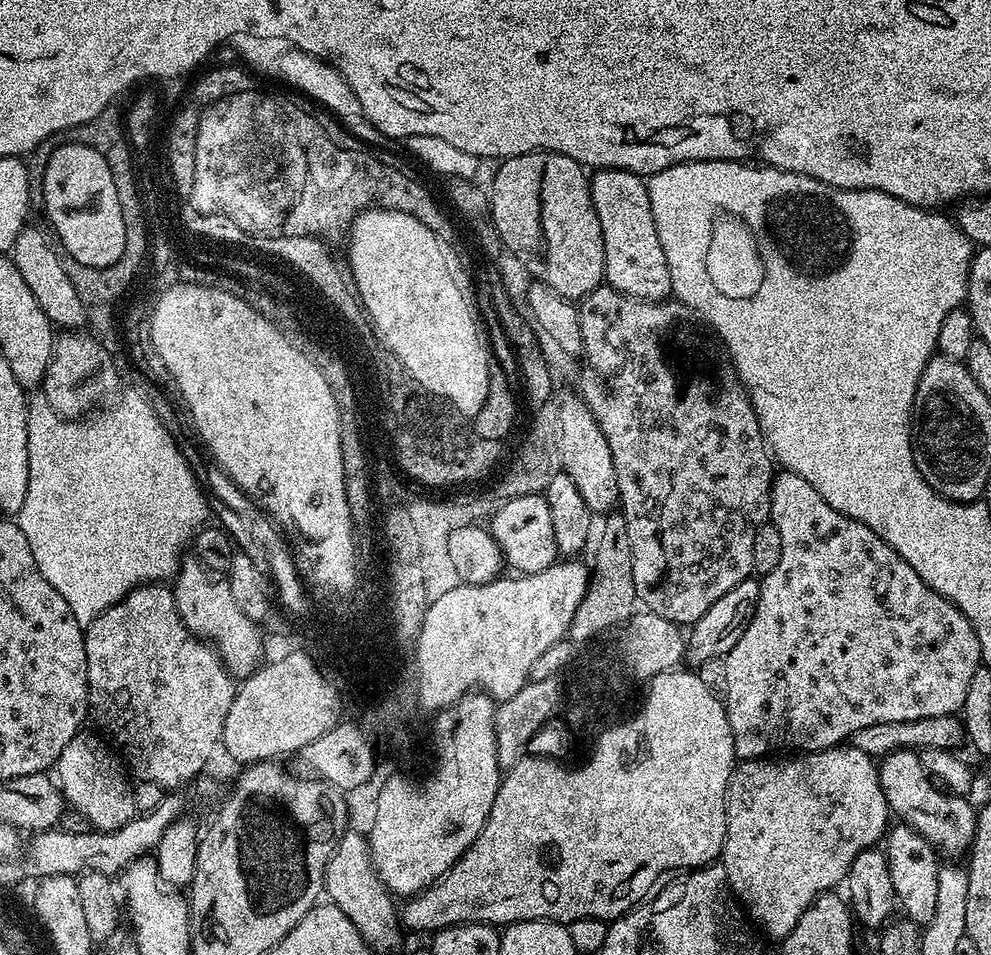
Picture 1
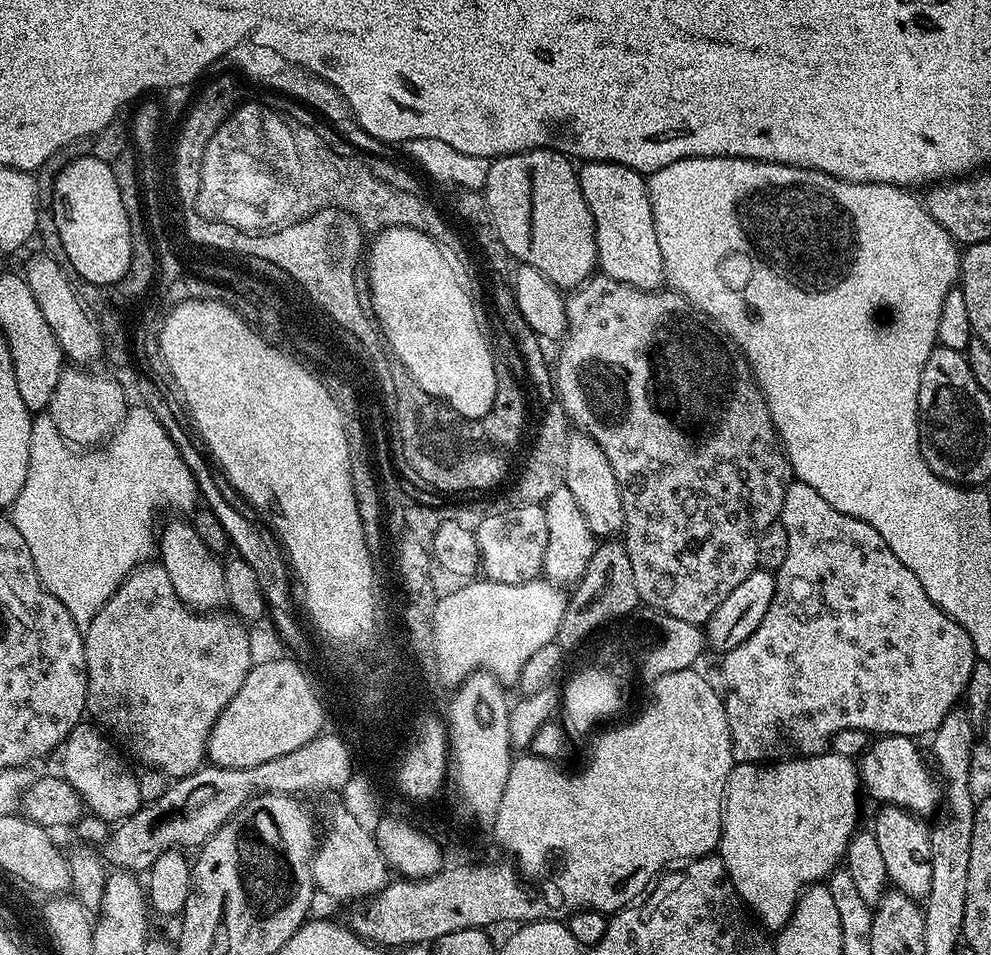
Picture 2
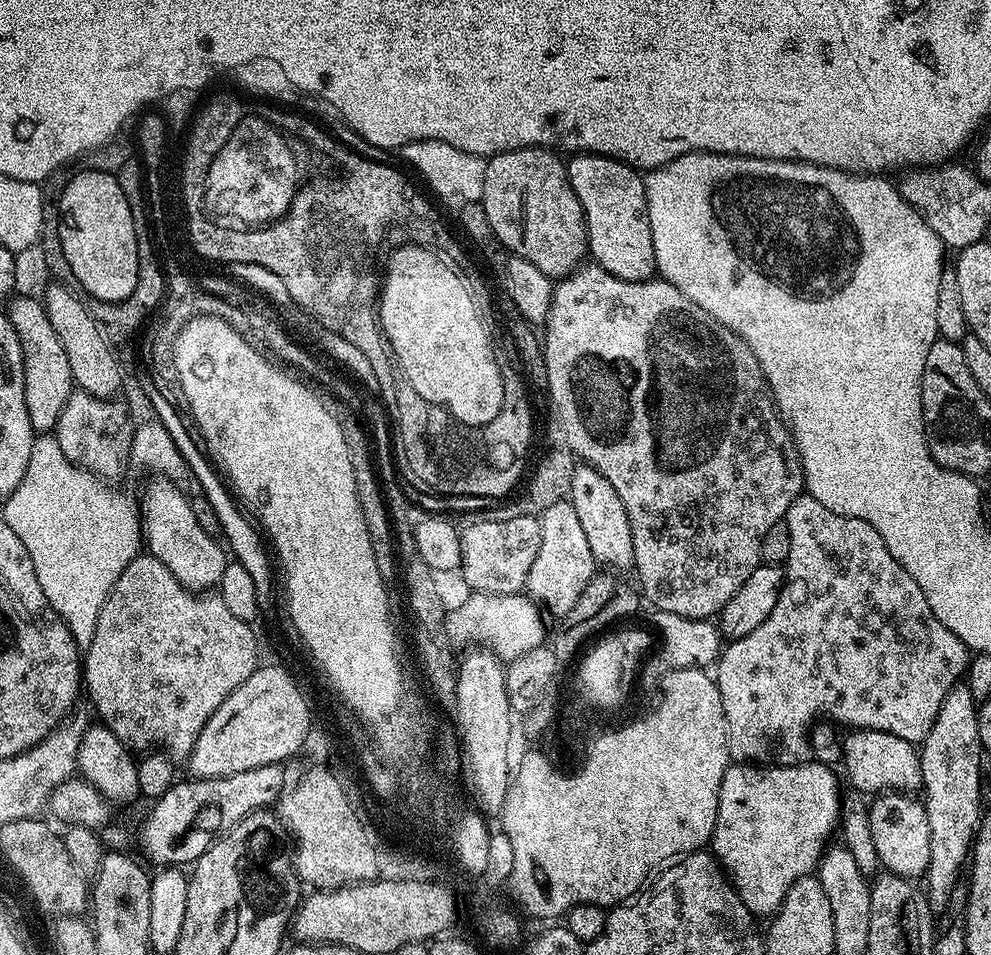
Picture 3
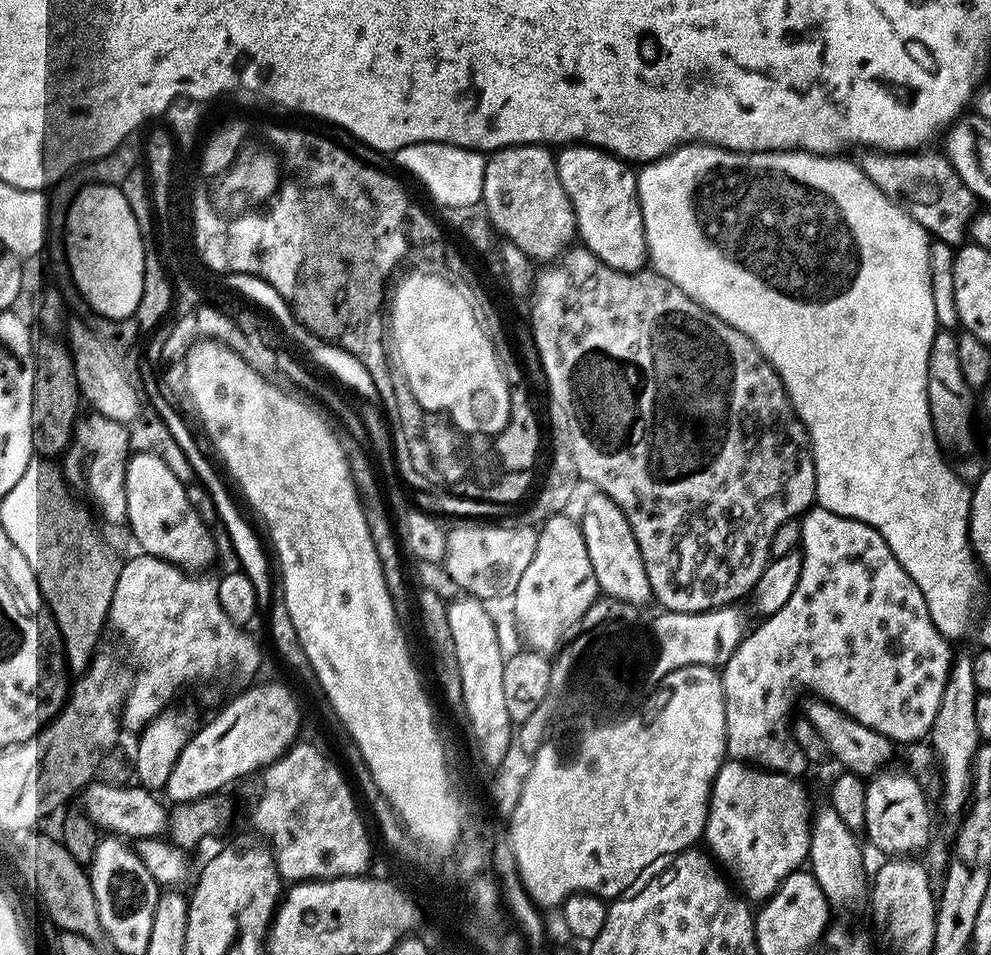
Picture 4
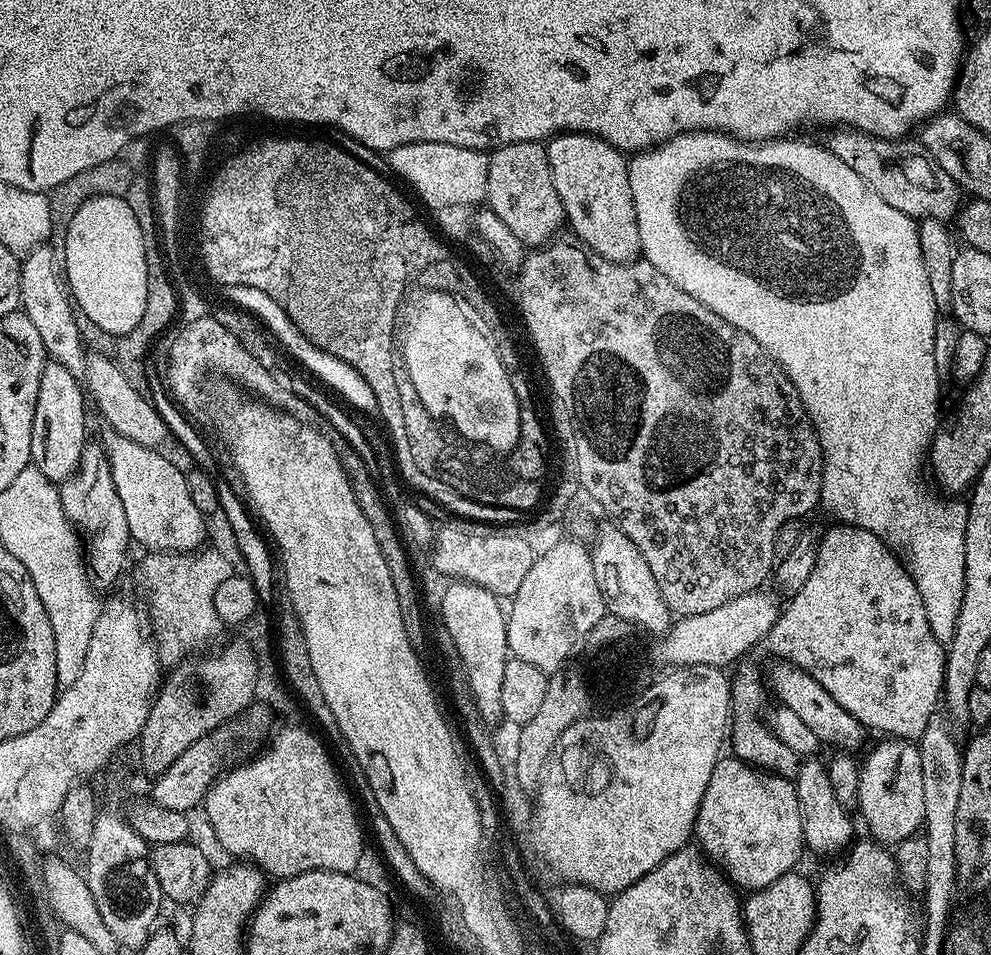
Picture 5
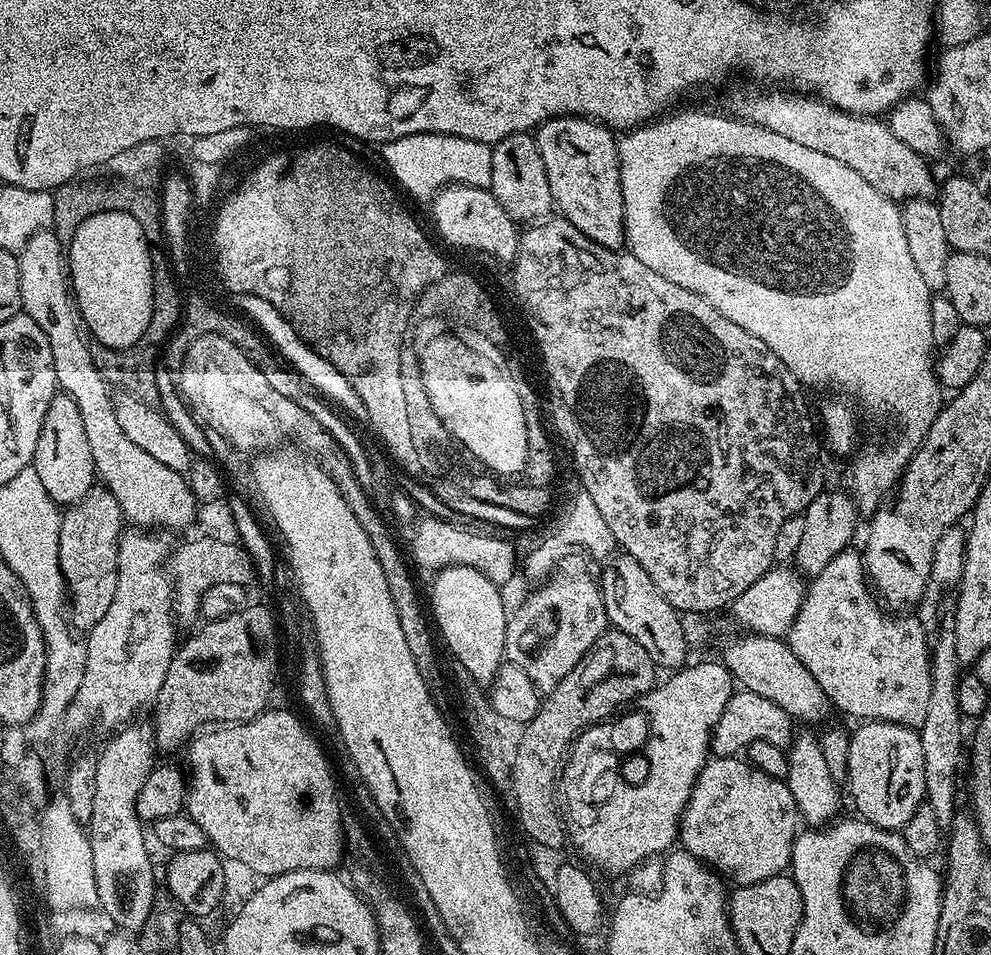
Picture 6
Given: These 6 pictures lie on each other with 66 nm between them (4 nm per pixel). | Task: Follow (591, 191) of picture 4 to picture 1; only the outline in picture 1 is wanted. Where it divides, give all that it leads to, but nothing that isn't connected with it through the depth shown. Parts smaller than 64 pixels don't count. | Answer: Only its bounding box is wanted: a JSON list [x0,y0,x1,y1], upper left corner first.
[590,168,672,301]

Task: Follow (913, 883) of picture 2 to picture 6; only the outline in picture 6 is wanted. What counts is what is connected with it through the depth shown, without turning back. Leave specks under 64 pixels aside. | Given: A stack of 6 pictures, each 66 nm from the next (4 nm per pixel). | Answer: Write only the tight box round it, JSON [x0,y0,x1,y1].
[846,720,925,830]

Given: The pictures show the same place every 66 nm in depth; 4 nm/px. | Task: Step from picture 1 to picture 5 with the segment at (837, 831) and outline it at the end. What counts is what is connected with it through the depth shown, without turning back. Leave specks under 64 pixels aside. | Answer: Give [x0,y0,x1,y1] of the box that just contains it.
[694,758,806,890]

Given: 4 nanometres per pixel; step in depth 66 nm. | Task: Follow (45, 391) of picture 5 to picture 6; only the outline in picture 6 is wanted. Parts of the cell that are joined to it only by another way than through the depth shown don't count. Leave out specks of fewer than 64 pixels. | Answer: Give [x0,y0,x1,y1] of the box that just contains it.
[30,394,97,506]

